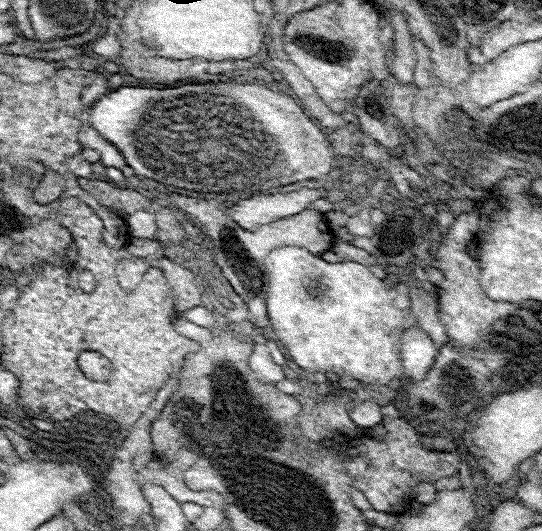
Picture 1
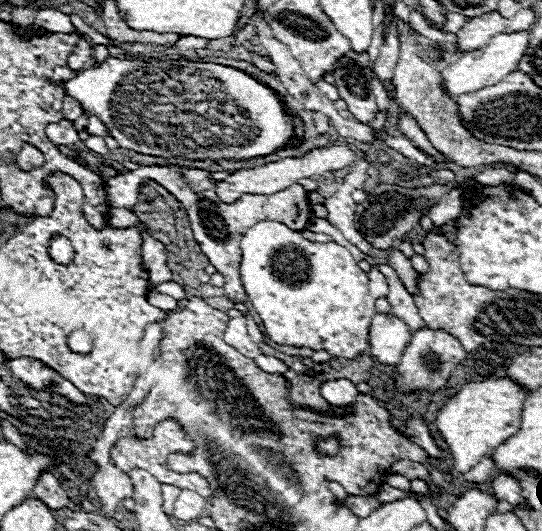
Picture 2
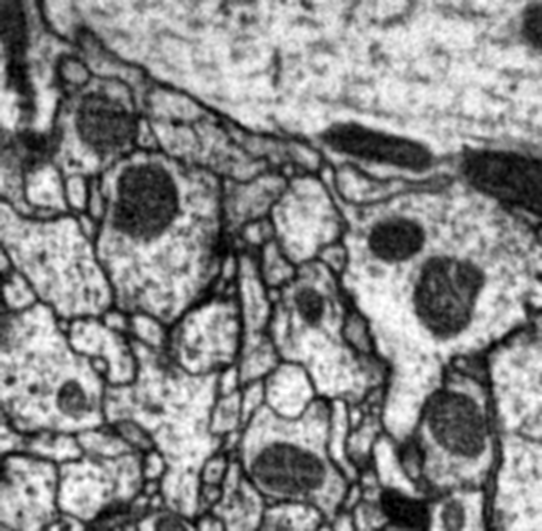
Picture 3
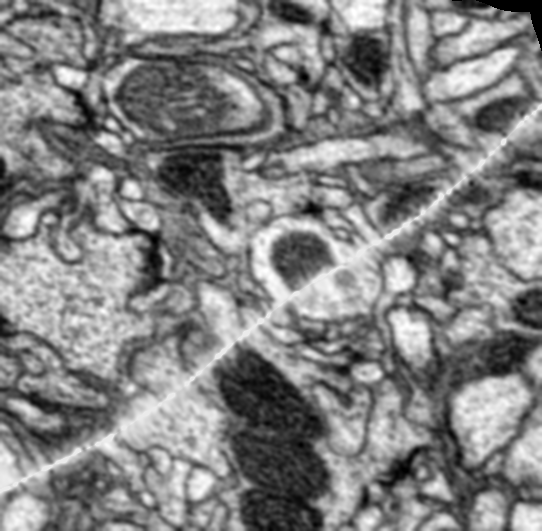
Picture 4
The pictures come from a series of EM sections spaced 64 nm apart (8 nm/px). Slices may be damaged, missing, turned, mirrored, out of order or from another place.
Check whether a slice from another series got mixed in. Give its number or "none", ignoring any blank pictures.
3

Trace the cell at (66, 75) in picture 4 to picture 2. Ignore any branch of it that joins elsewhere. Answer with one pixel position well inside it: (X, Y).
(211, 112)

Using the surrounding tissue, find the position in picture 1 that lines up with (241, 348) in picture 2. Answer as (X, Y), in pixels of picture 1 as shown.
(266, 371)

